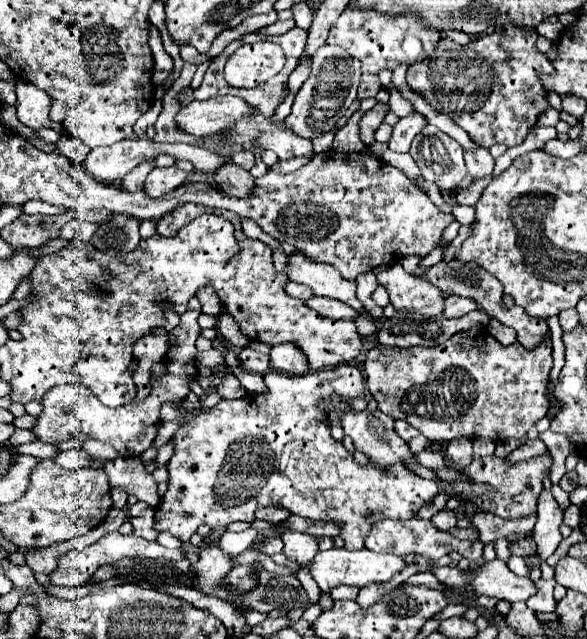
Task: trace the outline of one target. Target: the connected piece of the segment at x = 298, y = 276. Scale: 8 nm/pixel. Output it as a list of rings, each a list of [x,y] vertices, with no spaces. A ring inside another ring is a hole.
[[[299,250],[289,254],[287,260],[289,260],[289,270],[285,272],[291,282],[309,286],[315,296],[335,298],[353,306],[355,310],[363,310],[363,304],[355,296],[355,288],[357,288],[355,280],[345,280],[333,266],[319,264],[317,260],[307,258]]]

